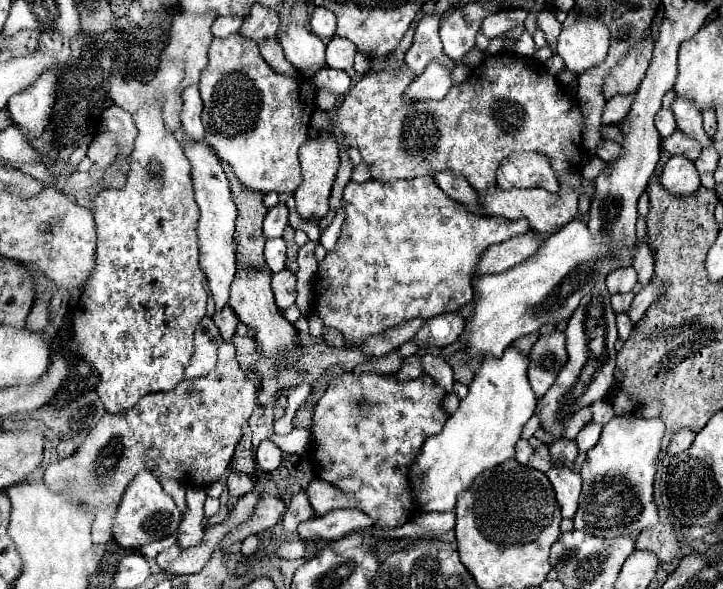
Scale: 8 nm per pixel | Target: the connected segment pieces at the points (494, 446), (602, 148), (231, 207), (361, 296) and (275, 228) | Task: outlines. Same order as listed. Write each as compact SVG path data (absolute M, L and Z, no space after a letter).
M508 347L500 359L486 355L468 395L460 401L458 411L448 417L444 429L424 441L410 469L412 497L420 511L452 511L456 499L468 485L486 469L514 457L516 441L522 427L534 415L536 395L528 383L528 357L514 347Z
M600 141L598 147L596 147L596 155L602 159L602 161L614 161L622 151L622 145L616 143L616 141Z
M188 141L184 143L184 153L192 165L192 181L196 191L196 203L200 207L200 219L198 219L198 245L200 245L200 267L206 273L216 313L222 311L222 307L228 303L230 295L230 283L234 281L236 273L236 245L234 245L234 221L236 221L236 205L230 197L228 179L224 175L224 169L216 155L210 151L206 143Z
M430 175L396 179L388 183L376 179L364 183L350 181L344 189L342 207L346 211L346 221L342 225L336 249L318 263L314 293L315 311L326 327L340 331L348 347L359 346L370 335L378 335L412 317L430 319L442 313L458 311L462 305L472 301L472 275L482 253L492 243L506 241L508 237L530 229L524 219L508 221L502 217L478 217L466 211L466 207L452 201Z
M276 205L268 211L266 219L264 219L264 237L272 239L272 237L282 237L282 231L288 225L288 207L286 205Z

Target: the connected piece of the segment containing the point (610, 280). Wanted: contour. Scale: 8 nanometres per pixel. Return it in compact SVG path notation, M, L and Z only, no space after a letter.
M632 265L628 267L620 267L616 271L612 271L608 277L606 277L606 285L608 285L608 291L614 295L614 293L628 293L632 291L632 287L636 285L636 271Z

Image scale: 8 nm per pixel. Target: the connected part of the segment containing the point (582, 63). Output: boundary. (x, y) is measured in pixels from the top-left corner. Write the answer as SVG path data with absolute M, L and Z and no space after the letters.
M578 17L570 27L562 29L556 53L564 59L566 69L584 73L600 65L608 53L608 27L596 17Z

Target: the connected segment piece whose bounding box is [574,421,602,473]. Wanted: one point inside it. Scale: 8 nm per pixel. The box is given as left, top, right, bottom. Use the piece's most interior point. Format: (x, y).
(588, 437)

